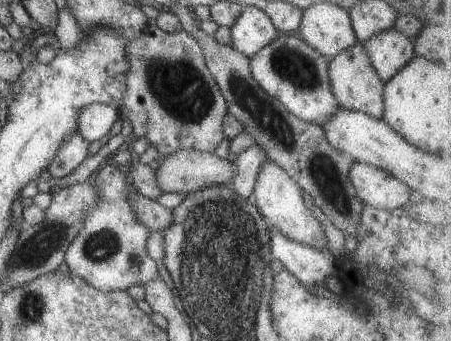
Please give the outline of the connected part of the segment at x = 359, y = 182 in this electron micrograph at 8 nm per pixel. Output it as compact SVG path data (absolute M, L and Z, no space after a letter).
M357 162L349 174L357 197L365 206L392 210L407 206L416 197L410 187L384 169Z

